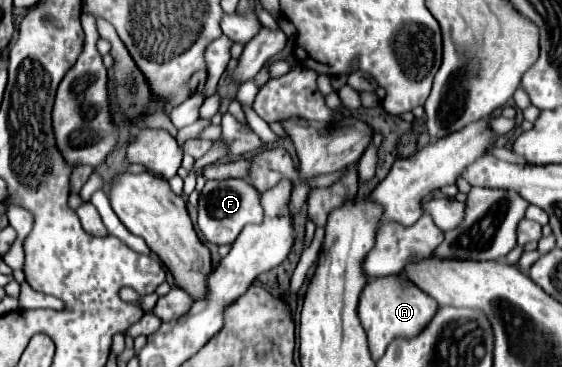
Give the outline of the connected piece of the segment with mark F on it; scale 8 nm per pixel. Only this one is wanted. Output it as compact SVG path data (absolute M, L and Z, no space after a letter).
M209 180L201 190L199 230L209 242L217 246L233 244L239 232L247 224L261 220L263 220L263 210L259 202L259 192L247 180Z

